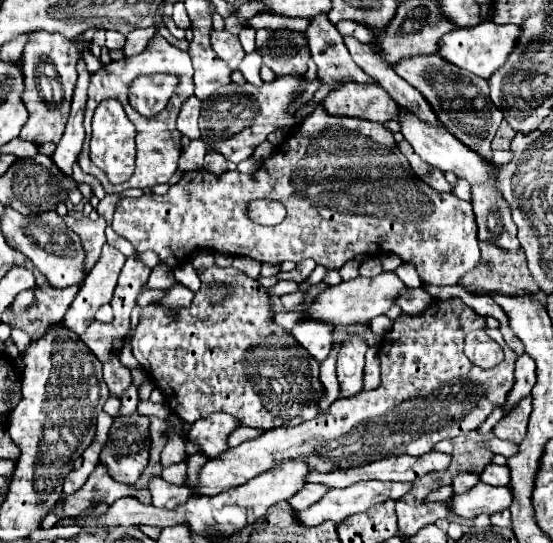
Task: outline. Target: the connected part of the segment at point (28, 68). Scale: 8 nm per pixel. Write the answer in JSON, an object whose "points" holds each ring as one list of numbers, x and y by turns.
{"points":[[29,33,29,41,25,45,21,63,21,73,25,73,25,91,21,93,21,101,29,111,29,119,21,129,21,139,31,141,35,145,43,145,49,141,59,143,71,109,71,95,77,81,79,59,81,53,73,45,73,41,61,37,59,33]]}

